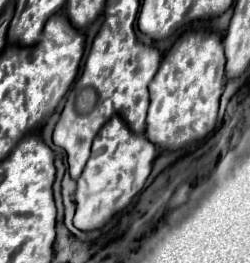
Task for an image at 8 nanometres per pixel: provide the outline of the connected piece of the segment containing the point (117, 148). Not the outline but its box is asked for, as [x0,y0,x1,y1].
[73,116,157,230]

